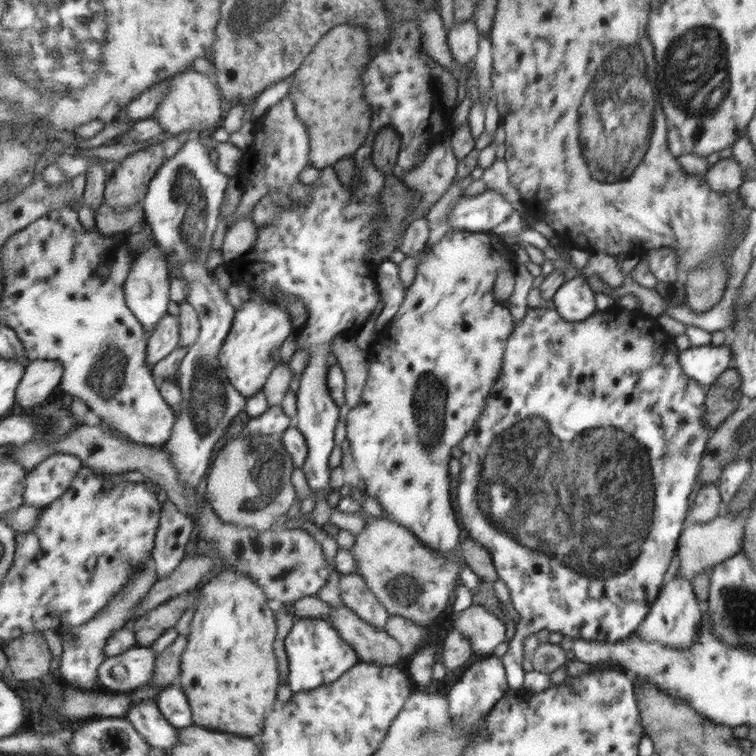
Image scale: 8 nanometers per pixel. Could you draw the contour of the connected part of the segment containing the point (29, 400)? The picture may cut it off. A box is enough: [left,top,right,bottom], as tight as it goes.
[18,360,64,413]

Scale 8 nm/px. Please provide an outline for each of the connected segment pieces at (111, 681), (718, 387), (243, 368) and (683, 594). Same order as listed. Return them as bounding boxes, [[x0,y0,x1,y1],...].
[[99,646,159,693],[705,369,742,428],[218,297,296,396],[639,575,702,649]]

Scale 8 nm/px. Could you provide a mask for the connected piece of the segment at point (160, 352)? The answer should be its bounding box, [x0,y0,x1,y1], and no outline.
[148,314,180,367]

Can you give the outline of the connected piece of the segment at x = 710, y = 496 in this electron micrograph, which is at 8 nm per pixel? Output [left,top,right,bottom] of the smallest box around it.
[687,484,722,524]

